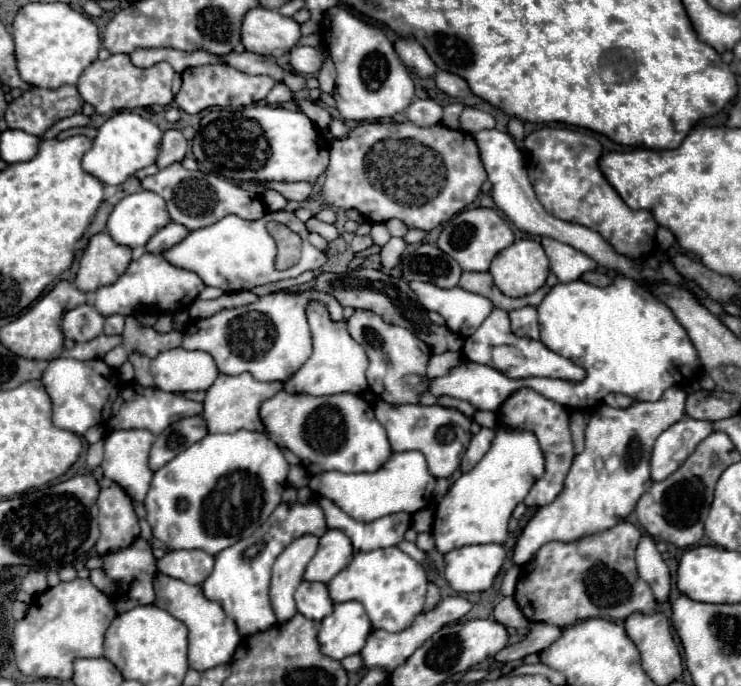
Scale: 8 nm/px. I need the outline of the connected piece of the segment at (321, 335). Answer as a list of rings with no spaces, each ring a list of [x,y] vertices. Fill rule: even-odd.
[[[311,302],[307,306],[307,320],[313,334],[313,354],[287,382],[283,382],[283,390],[289,394],[309,394],[309,396],[335,396],[343,392],[363,394],[367,390],[365,380],[367,356],[363,348],[349,336],[347,326],[343,322],[333,322],[329,318],[327,308],[319,302]]]

